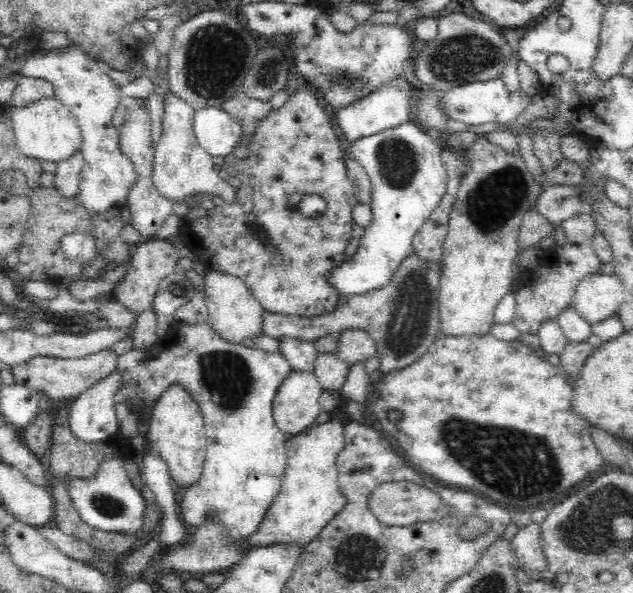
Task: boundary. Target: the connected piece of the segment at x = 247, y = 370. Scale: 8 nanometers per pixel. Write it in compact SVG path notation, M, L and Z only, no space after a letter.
M178 323L147 350L135 351L130 348L118 356L116 370L122 374L123 381L137 380L139 385L132 398L135 407L151 406L171 384L179 382L193 396L203 413L207 446L202 475L187 487L180 503L187 526L201 525L210 510L225 525L225 531L232 540L247 543L249 536L261 525L271 502L279 494L288 464L285 448L287 434L282 433L275 424L272 402L291 369L289 361L280 352L233 344L221 338L207 324Z

